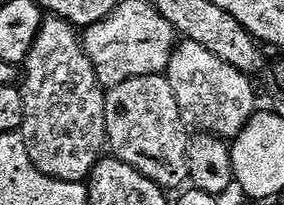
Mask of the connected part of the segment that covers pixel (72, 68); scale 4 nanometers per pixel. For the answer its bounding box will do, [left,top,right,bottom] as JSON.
[20,17,107,183]

